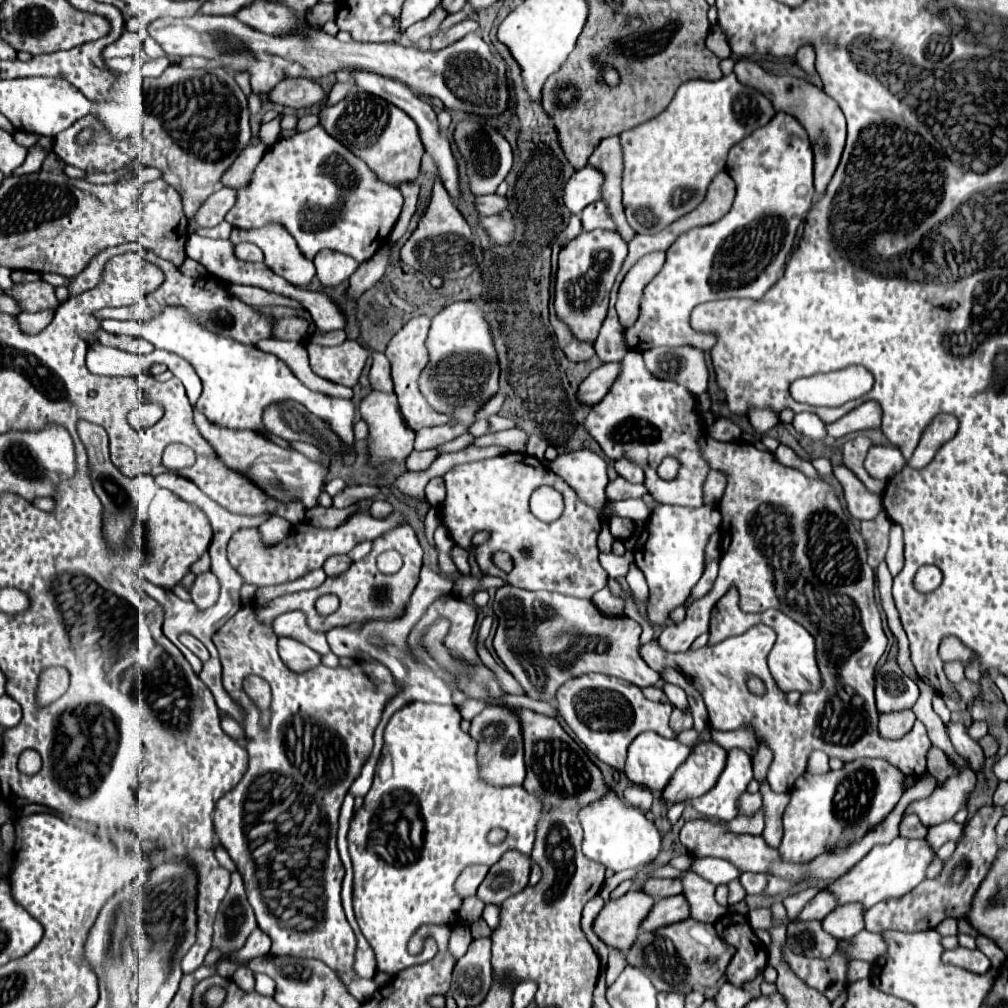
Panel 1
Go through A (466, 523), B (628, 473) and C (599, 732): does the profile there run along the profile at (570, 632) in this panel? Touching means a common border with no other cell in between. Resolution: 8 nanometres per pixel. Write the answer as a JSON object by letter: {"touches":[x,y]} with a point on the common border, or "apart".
{"A":{"touches":[547,590]},"B":"apart","C":{"touches":[600,673]}}

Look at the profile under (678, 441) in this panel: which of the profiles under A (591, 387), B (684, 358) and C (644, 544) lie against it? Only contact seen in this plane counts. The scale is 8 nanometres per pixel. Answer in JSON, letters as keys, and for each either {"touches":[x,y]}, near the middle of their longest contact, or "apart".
{"A":{"touches":[609,387]},"B":{"touches":[665,379]},"C":{"touches":[681,506]}}

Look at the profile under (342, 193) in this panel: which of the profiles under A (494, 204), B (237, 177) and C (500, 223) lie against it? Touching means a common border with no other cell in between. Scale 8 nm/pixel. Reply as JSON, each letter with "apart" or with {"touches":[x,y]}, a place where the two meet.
{"A":"apart","B":{"touches":[253,170]},"C":"apart"}

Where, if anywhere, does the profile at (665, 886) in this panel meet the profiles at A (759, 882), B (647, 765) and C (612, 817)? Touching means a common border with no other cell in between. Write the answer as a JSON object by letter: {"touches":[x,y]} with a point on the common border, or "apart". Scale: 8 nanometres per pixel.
{"A":"apart","B":"apart","C":"apart"}

